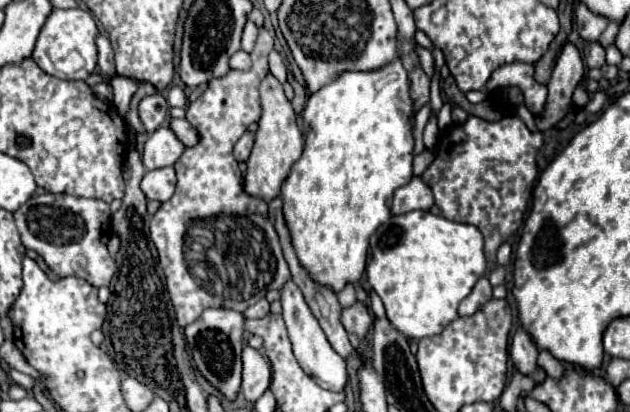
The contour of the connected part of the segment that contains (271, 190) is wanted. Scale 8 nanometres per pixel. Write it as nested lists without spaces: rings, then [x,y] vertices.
[[[263,80],[263,86],[259,86],[261,92],[261,118],[257,122],[255,132],[255,146],[247,160],[247,174],[245,174],[245,192],[257,198],[263,198],[265,202],[271,202],[275,196],[279,196],[281,184],[289,174],[289,168],[293,162],[301,158],[303,152],[303,136],[297,126],[297,116],[293,112],[291,102],[287,100],[283,86],[267,86],[269,82]]]

